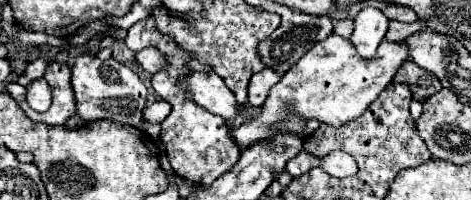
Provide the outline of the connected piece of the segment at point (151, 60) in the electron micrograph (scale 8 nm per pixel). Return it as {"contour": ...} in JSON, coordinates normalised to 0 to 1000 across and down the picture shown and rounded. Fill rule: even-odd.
{"contour":[[[314,235],[310,255],[297,255],[297,265],[293,265],[293,315],[297,315],[314,365],[327,365],[327,355],[335,355],[335,345],[344,335],[348,295],[344,295],[344,275],[335,275],[335,265],[327,255],[327,235]]]}

